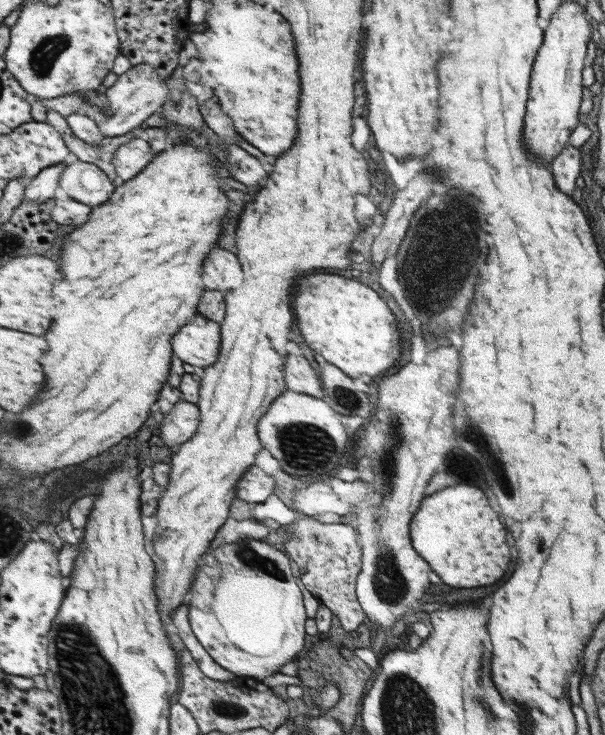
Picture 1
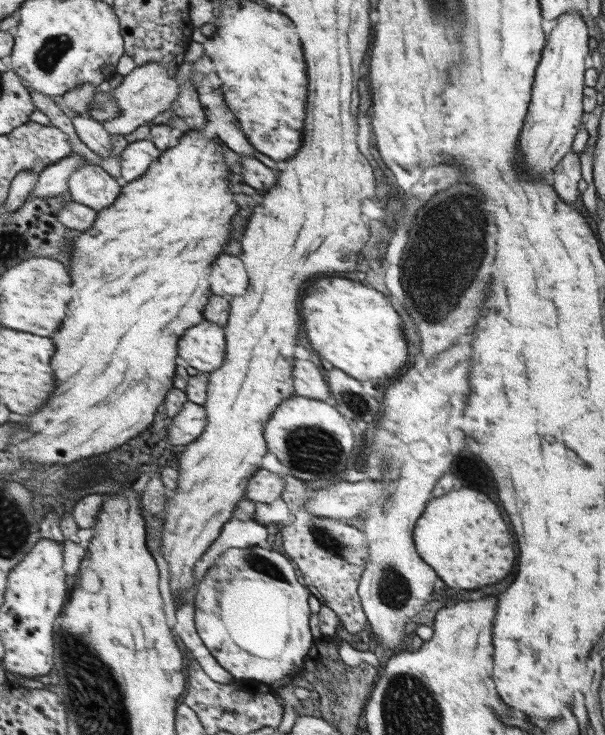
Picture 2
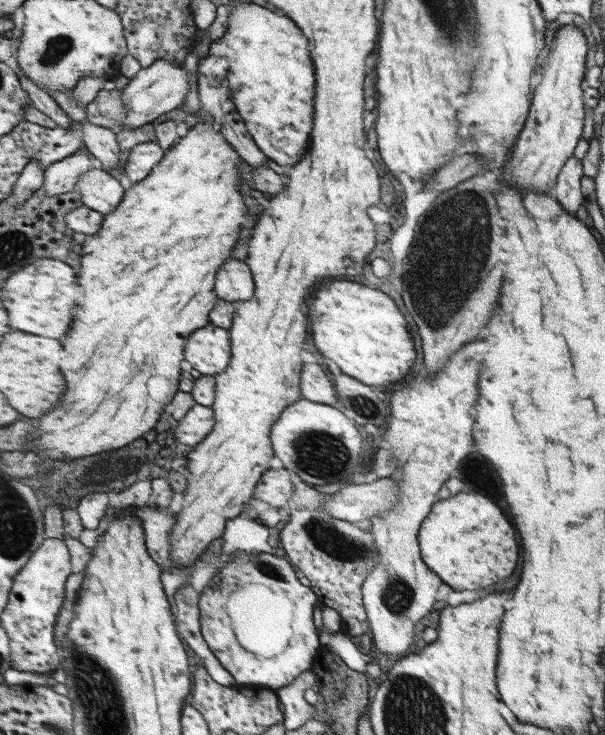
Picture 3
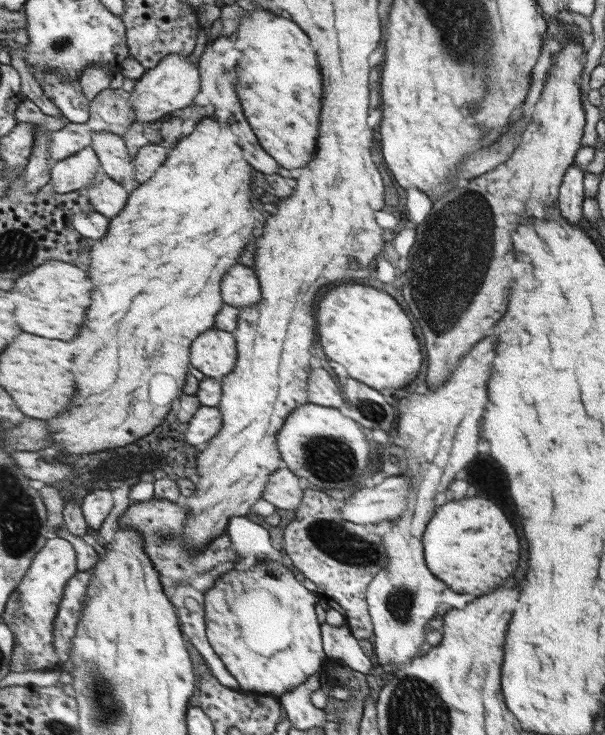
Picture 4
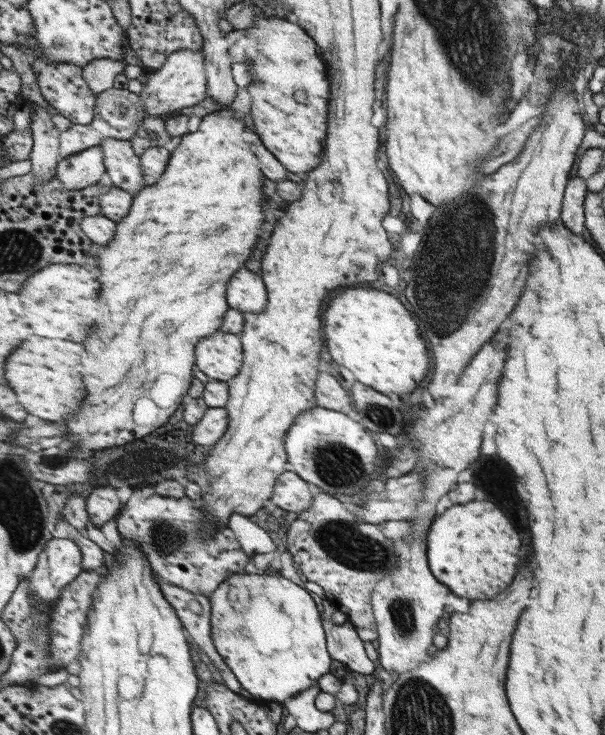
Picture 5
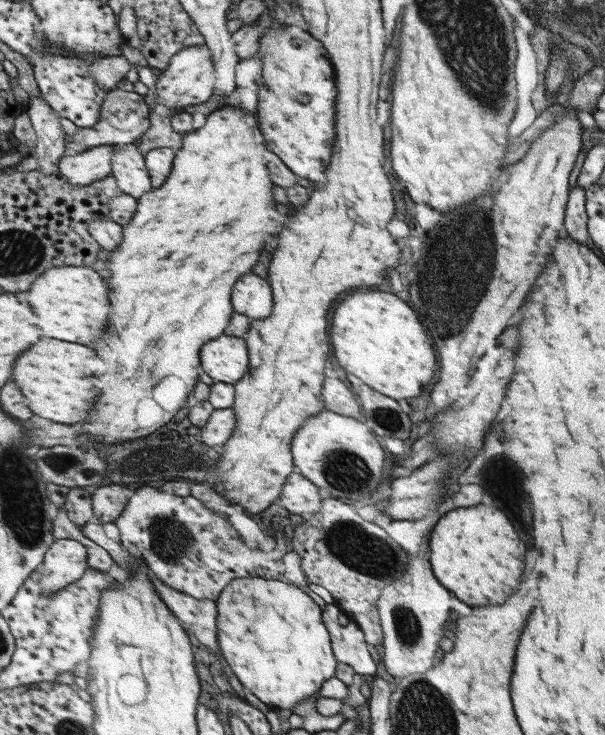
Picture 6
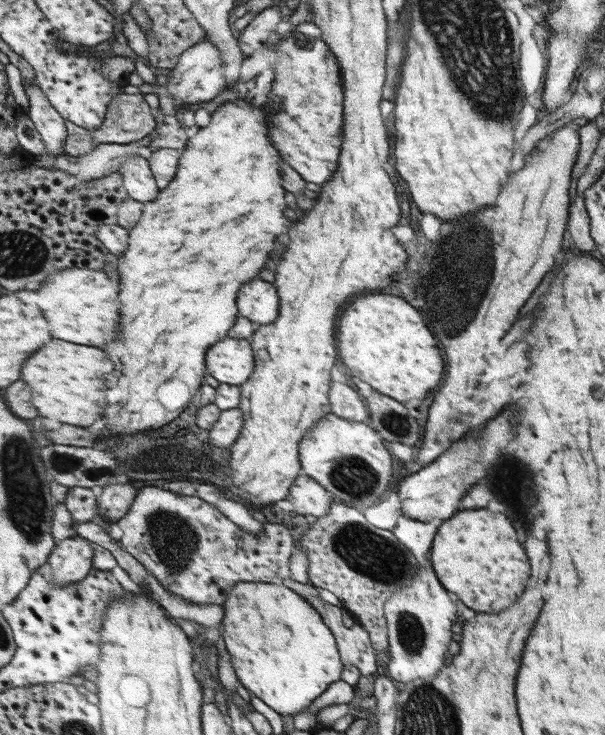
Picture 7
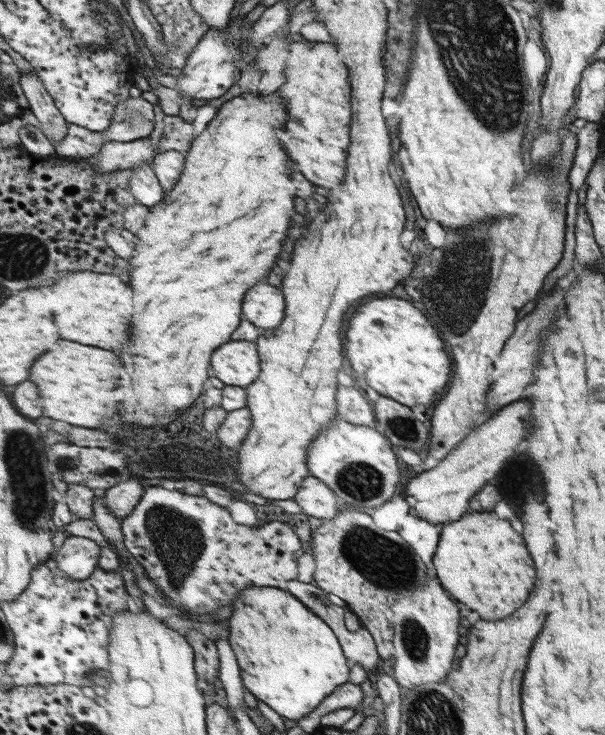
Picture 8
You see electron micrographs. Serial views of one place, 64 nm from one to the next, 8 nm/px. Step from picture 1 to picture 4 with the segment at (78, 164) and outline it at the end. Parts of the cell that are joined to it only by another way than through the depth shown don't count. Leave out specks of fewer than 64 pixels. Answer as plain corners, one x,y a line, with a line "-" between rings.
107,175
104,179
97,176
88,188
91,190
91,201
96,211
108,218
116,218
127,209
131,192
111,176

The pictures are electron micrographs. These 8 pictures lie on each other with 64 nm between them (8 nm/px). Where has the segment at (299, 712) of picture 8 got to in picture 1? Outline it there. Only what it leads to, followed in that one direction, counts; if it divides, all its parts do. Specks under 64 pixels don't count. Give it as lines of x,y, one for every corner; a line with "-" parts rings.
249,538
236,544
223,544
211,548
200,566
200,574
192,595
188,595
191,607
191,621
204,646
210,654
238,677
252,677
266,680
282,672
282,668
300,658
306,650
308,638
308,608
304,590
300,588
290,556
264,540

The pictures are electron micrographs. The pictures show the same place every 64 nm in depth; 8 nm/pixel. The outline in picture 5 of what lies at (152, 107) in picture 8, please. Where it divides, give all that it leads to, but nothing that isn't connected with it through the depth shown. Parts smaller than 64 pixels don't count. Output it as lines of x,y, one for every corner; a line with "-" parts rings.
111,88
101,93
95,112
96,119
94,119
94,123
88,125
75,124
73,128
62,133
62,158
65,159
79,152
84,152
88,148
102,144
109,138
130,141
133,136
137,135
137,132
140,132
140,128
148,118
145,100
140,94
128,89

